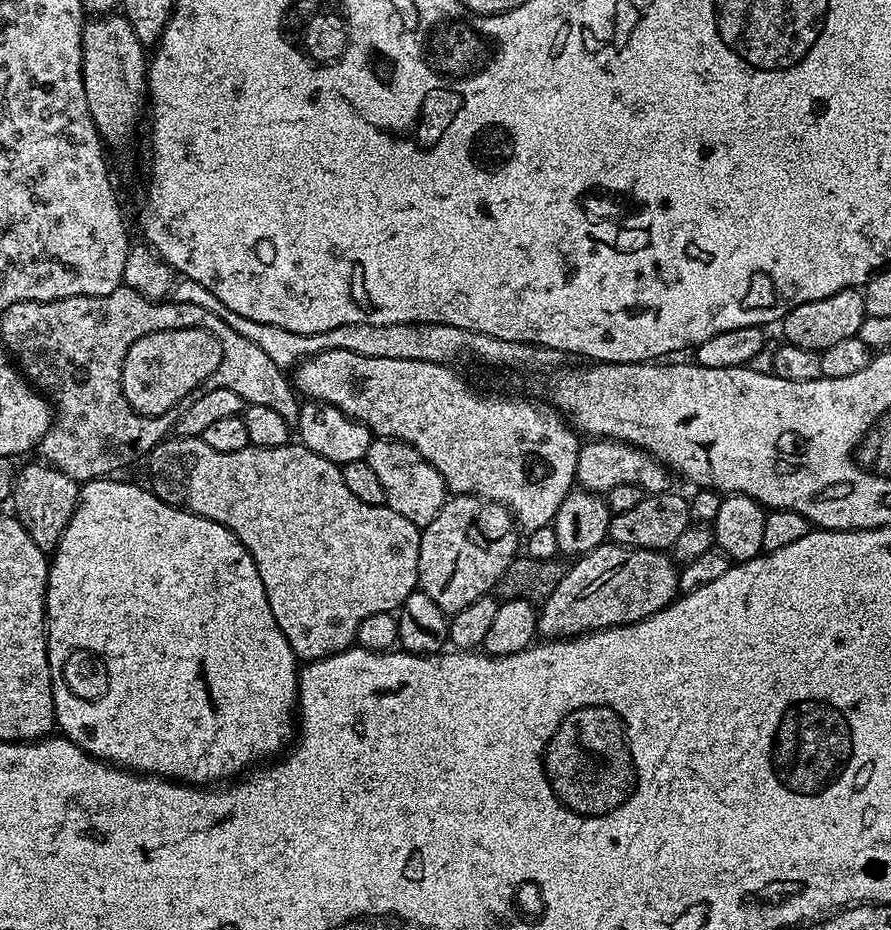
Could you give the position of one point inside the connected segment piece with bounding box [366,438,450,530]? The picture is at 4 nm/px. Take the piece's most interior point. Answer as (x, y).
(414, 489)

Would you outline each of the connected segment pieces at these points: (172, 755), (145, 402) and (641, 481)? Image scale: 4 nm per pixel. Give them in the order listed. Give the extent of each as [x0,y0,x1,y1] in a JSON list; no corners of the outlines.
[[46,478,298,786],[120,327,224,417],[576,438,673,494]]

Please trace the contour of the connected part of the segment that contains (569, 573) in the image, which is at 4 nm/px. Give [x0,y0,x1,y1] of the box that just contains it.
[536,542,680,641]

